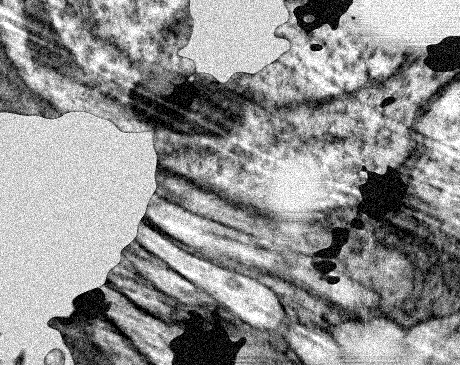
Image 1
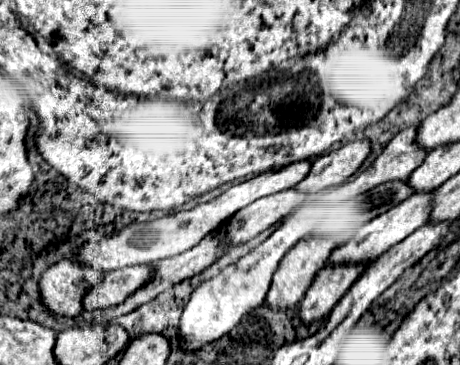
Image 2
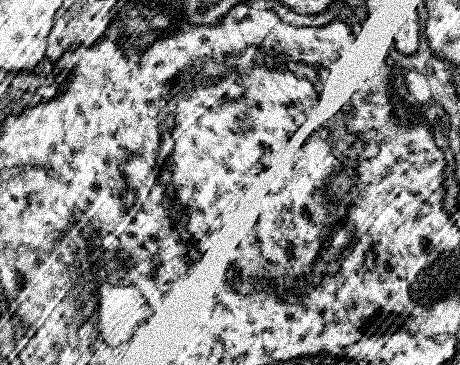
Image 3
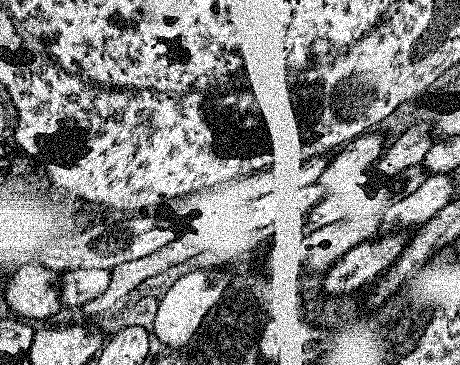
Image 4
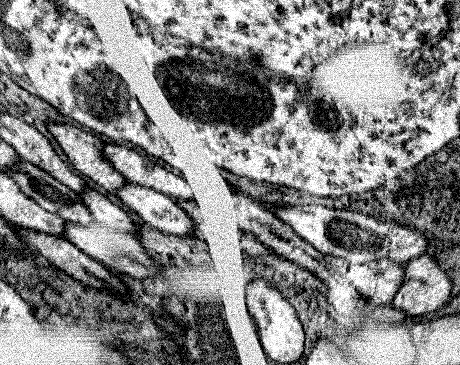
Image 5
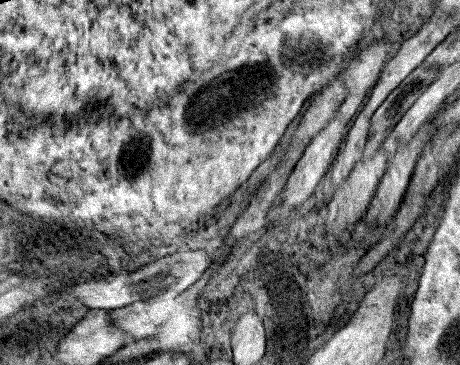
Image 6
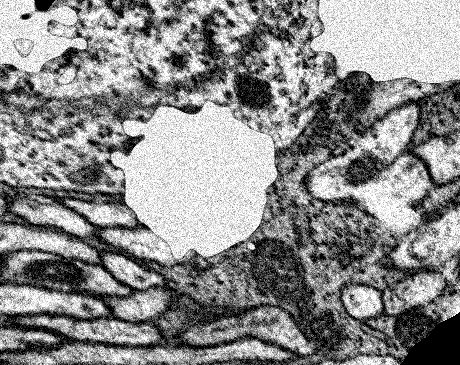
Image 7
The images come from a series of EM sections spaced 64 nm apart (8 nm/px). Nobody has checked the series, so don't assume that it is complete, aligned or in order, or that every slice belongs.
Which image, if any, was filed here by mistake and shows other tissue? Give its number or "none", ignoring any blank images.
3

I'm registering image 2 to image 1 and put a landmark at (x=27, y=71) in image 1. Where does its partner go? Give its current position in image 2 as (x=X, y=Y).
(x=423, y=64)

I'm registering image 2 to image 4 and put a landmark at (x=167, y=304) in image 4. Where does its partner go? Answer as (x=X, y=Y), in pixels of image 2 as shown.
(x=187, y=318)

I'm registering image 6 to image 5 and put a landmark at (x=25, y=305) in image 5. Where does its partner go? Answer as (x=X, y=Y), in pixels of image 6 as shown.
(x=432, y=250)

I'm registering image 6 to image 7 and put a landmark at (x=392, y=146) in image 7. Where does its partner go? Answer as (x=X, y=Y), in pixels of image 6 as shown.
(x=111, y=299)

